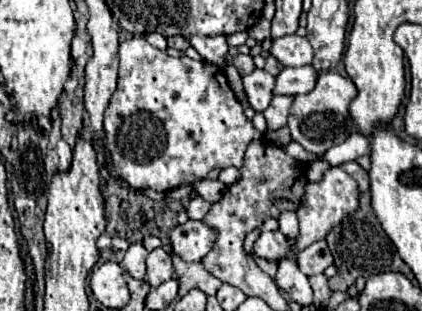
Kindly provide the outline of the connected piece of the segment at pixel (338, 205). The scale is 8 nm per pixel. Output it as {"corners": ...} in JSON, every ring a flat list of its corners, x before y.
{"corners":[[329,166,319,182,307,182,305,184,305,194,303,200,297,208,297,218,299,218,299,236,297,238,287,238,291,256,297,256,301,250,311,246,317,240,323,240,329,230,341,224,341,220,349,214,353,214,359,208,359,190,357,182,343,172,339,166]]}

